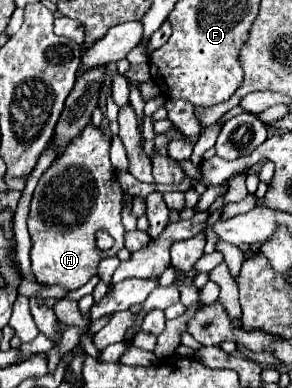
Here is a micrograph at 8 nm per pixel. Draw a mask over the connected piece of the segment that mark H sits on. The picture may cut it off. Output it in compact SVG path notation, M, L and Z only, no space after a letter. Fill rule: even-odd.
M88 125L76 141L44 171L40 177L28 215L28 231L32 239L30 259L32 271L38 283L60 285L68 291L88 283L104 257L116 257L124 247L124 227L122 227L122 207L124 189L116 181L114 167L108 159L110 139ZM96 231L108 231L114 237L114 247L102 251L96 247Z

